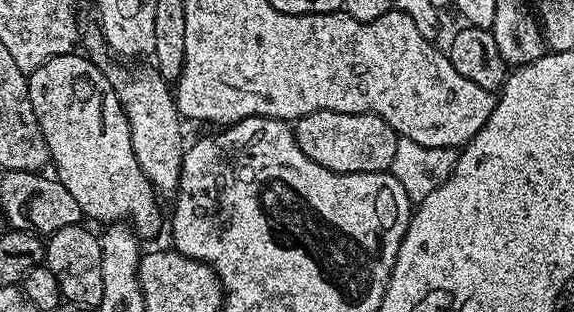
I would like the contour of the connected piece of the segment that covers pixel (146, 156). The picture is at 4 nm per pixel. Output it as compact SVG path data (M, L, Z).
M84 32L81 37L81 45L87 48L84 49L86 56L90 57L91 62L101 70L105 79L109 79L109 83L125 111L133 139L133 151L137 155L139 166L145 171L156 194L177 194L185 152L185 140L183 141L185 121L179 116L179 108L175 102L172 86L159 74L154 64L120 63L107 48L102 32L94 32Z

